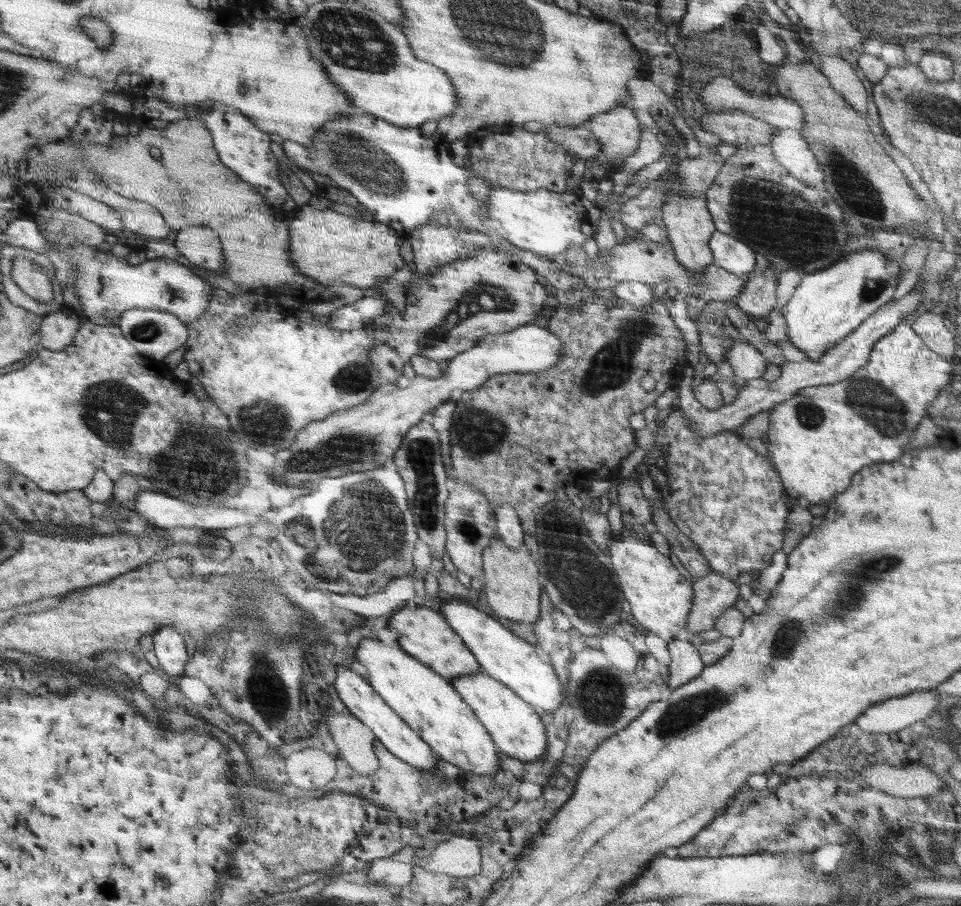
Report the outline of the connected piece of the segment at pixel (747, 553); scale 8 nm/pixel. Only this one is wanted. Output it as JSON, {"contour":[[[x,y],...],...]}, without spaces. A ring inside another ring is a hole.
{"contour":[[[676,406],[663,414],[660,432],[670,447],[664,474],[668,477],[671,492],[664,504],[676,527],[696,543],[711,570],[722,577],[735,581],[742,572],[756,575],[768,568],[772,556],[782,546],[788,516],[785,488],[782,488],[781,477],[776,474],[770,460],[751,450],[736,431],[700,438]]]}

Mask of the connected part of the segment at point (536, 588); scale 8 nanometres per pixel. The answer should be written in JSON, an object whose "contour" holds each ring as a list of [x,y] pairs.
{"contour":[[[496,540],[492,544],[492,550],[488,550],[488,578],[482,578],[486,586],[487,602],[495,614],[512,621],[524,623],[536,622],[540,618],[540,594],[542,584],[538,582],[541,574],[538,574],[538,567],[534,564],[528,547],[522,544],[520,548],[512,550],[502,540]]]}

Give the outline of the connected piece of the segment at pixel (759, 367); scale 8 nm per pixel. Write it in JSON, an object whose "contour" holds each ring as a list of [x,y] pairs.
{"contour":[[[734,343],[725,353],[725,360],[732,367],[735,381],[762,379],[766,372],[767,359],[750,343]]]}

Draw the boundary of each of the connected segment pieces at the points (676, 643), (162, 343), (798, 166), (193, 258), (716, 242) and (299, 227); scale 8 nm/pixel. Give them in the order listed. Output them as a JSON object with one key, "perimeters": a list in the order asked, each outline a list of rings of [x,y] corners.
{"perimeters":[[[[684,636],[668,642],[668,653],[671,658],[668,664],[670,670],[668,691],[674,691],[686,682],[690,682],[704,670],[705,664],[702,662],[698,648],[689,643]]],[[[128,309],[119,324],[126,338],[145,355],[158,360],[180,350],[191,340],[190,326],[166,310]]],[[[779,129],[768,144],[772,147],[776,160],[797,179],[806,184],[824,180],[824,171],[800,131]]],[[[204,225],[182,229],[177,246],[190,262],[207,272],[227,274],[225,248],[220,233],[214,227]]],[[[716,231],[710,242],[715,264],[734,274],[746,275],[756,268],[756,254],[744,242]]],[[[304,206],[297,212],[292,224],[288,224],[291,234],[296,230],[296,240],[291,238],[290,244],[296,242],[296,260],[300,270],[310,278],[316,278],[320,285],[340,288],[354,284],[354,287],[366,289],[391,278],[402,268],[410,267],[400,250],[400,240],[404,238],[388,223],[366,222],[360,216],[350,218],[334,210],[314,210],[310,206]]]]}

